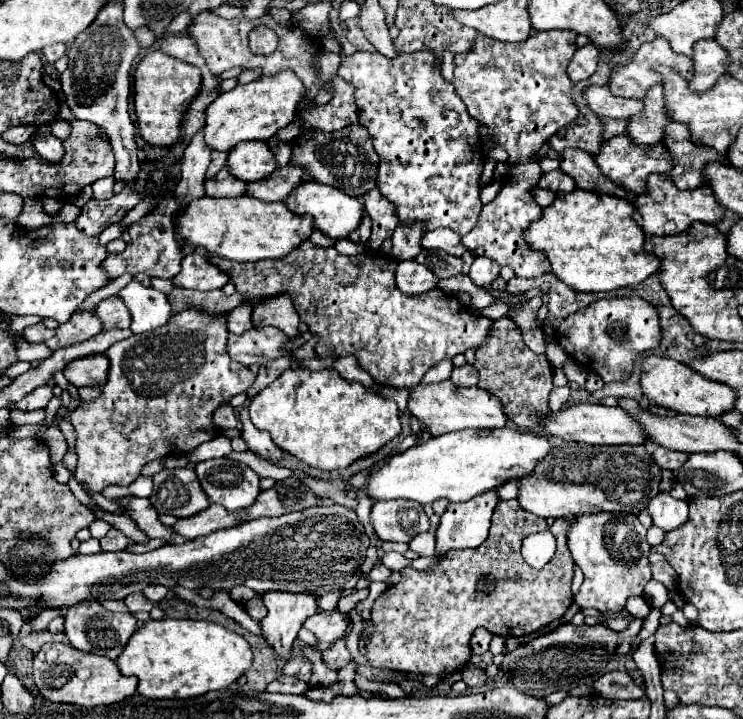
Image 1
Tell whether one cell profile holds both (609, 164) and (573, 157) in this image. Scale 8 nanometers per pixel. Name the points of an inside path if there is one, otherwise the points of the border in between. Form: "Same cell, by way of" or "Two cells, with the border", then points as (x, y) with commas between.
Two cells, with the border (593, 155), (593, 161), (598, 165), (601, 173), (606, 178), (609, 178), (613, 185), (623, 189)

